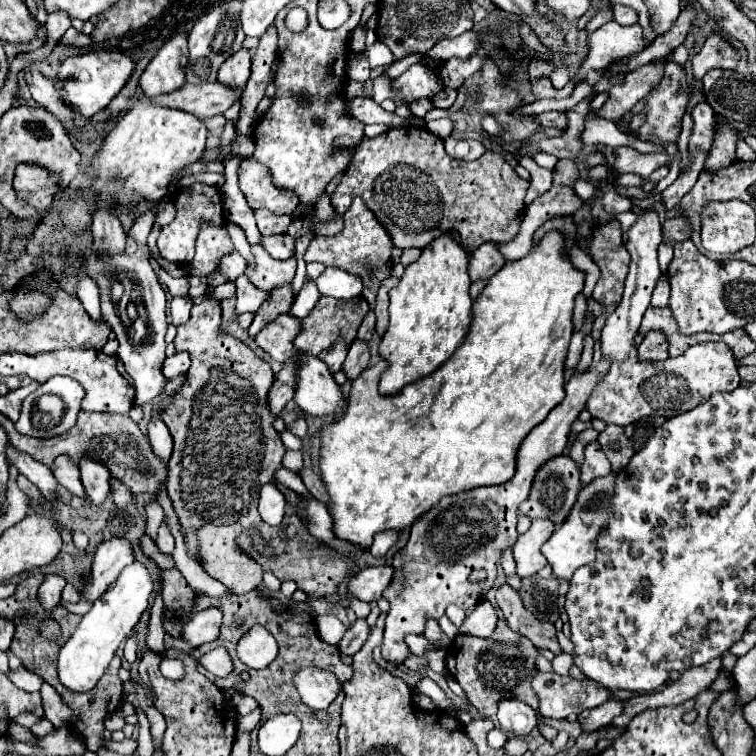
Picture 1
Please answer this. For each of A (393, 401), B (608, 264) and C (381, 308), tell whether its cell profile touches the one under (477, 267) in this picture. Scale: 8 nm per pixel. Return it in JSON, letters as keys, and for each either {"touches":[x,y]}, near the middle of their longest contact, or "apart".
{"A":{"touches":[497,270]},"B":"apart","C":"apart"}

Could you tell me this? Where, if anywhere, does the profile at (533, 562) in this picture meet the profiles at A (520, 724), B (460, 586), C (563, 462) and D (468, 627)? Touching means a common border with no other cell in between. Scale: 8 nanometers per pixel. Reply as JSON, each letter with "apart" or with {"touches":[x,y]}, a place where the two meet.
{"A":"apart","B":{"touches":[516,541]},"C":{"touches":[545,518]},"D":"apart"}

